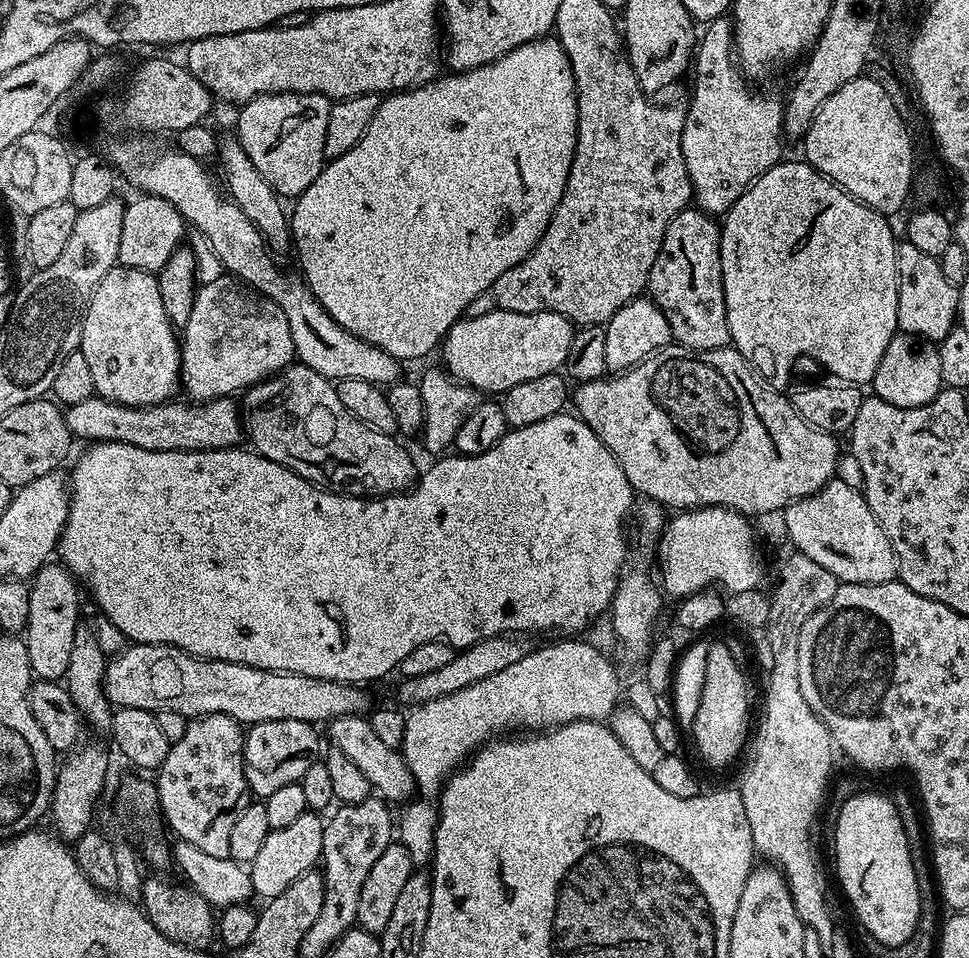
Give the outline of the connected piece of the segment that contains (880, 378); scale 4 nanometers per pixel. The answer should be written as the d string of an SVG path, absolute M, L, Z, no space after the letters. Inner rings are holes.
M907 334L892 337L890 346L886 346L886 354L882 354L882 362L878 362L878 370L870 385L871 391L879 400L890 402L890 406L903 408L926 406L943 387L937 345L933 341L925 340L923 336Z

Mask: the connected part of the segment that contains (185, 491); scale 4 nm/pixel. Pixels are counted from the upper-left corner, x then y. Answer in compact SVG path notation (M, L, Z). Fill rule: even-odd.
M561 414L551 416L542 422L534 422L534 426L522 426L505 432L504 437L497 442L486 454L477 456L461 456L459 454L444 454L436 460L428 469L419 473L418 479L412 487L403 494L394 496L377 496L375 498L357 498L321 490L306 478L294 474L282 464L275 464L265 456L255 451L243 452L243 447L219 448L213 452L159 452L158 450L142 450L122 442L106 442L101 440L93 443L80 456L80 461L70 472L70 499L68 502L68 517L64 523L64 529L60 535L58 556L65 568L76 577L77 581L86 583L92 587L92 596L96 604L101 608L102 616L108 619L121 631L126 638L130 637L134 644L171 644L173 648L180 648L190 655L206 660L225 660L231 664L245 664L251 668L264 668L267 672L293 672L299 676L313 676L323 680L338 680L345 684L363 685L363 680L380 680L387 672L395 673L402 658L414 650L414 646L422 646L427 640L445 640L452 648L463 650L474 646L474 642L494 638L495 636L511 636L513 634L528 634L524 632L560 632L565 637L572 638L587 626L588 620L600 616L609 611L612 599L616 593L616 584L620 581L624 564L624 519L629 519L633 511L634 493L622 466L610 454L610 450L600 441L594 430L586 426L586 422L575 414Z

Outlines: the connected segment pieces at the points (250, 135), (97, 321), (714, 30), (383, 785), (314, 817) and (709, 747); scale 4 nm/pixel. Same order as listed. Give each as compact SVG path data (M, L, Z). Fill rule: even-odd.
M271 92L255 96L237 111L235 140L281 198L301 196L323 170L326 122L330 122L332 105L320 92Z
M111 268L84 312L78 349L90 366L96 395L135 408L171 401L182 384L181 347L172 323L166 318L157 277L137 268Z
M721 18L719 20L707 21L708 28L698 36L698 43L694 48L694 72L696 68L696 81L692 84L692 101L686 104L684 114L684 129L682 130L682 158L686 158L686 174L690 174L690 182L692 183L692 194L694 197L695 207L702 212L709 214L727 214L734 206L734 202L752 185L752 181L758 179L762 174L766 174L766 170L770 170L774 165L781 163L782 155L780 151L784 148L786 137L784 135L784 100L781 97L767 96L764 92L755 92L751 88L749 81L746 79L743 71L738 67L737 61L734 59L734 29L731 19Z
M363 715L339 716L327 721L328 736L332 739L331 747L337 752L341 752L362 774L366 774L366 782L370 782L372 792L377 797L383 798L389 805L395 806L399 800L408 800L417 791L414 778L406 766L403 755L397 749L386 746L374 734L374 726Z
M306 811L302 818L296 819L292 825L273 828L266 842L262 842L258 858L254 858L250 865L252 890L257 897L261 896L261 901L267 902L278 898L278 894L282 894L282 890L286 890L290 882L294 882L302 873L321 863L325 821L320 819L317 813Z
M724 642L709 643L708 648L706 680L690 736L696 739L696 748L701 758L720 768L743 750L744 739L748 736L748 680L744 677L745 669L734 662Z

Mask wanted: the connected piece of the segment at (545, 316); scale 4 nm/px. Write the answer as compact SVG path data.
M495 310L493 312L487 312L481 316L468 316L467 318L461 318L457 320L456 325L451 328L442 341L442 352L444 348L444 364L449 376L453 381L461 384L468 385L469 388L475 388L477 392L481 394L487 394L487 392L497 392L497 394L503 394L508 392L514 386L518 386L518 382L530 382L530 378L542 378L542 374L550 374L551 372L560 372L566 362L566 354L570 350L570 338L574 331L574 325L567 316L558 314L557 312L535 312L534 314L518 314L517 312L501 312Z

